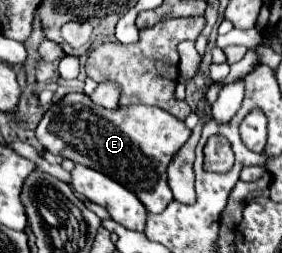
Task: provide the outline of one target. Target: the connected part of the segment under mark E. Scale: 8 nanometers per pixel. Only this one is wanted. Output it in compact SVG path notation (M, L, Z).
M69 92L45 112L35 136L47 152L85 164L125 184L145 204L147 212L157 214L173 200L165 168L171 156L189 140L191 130L173 114L155 106L119 106L105 110L93 104L87 94Z

